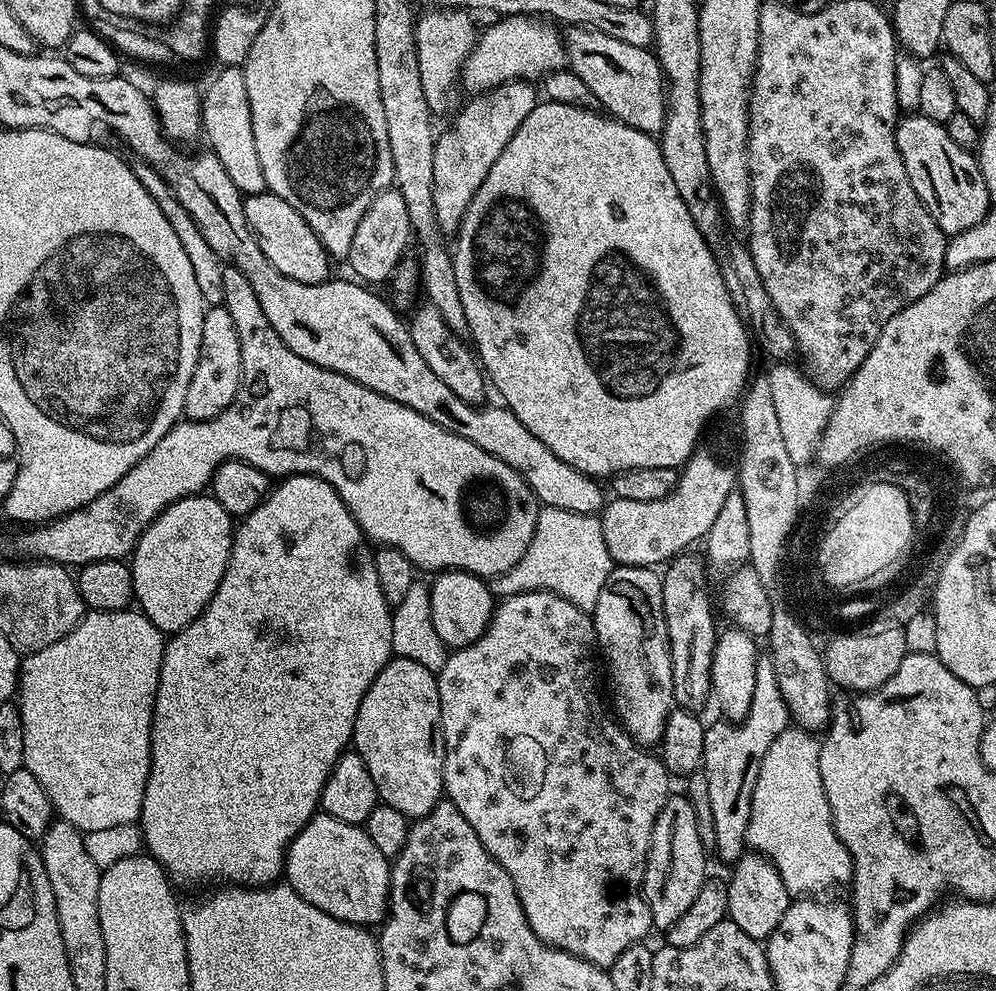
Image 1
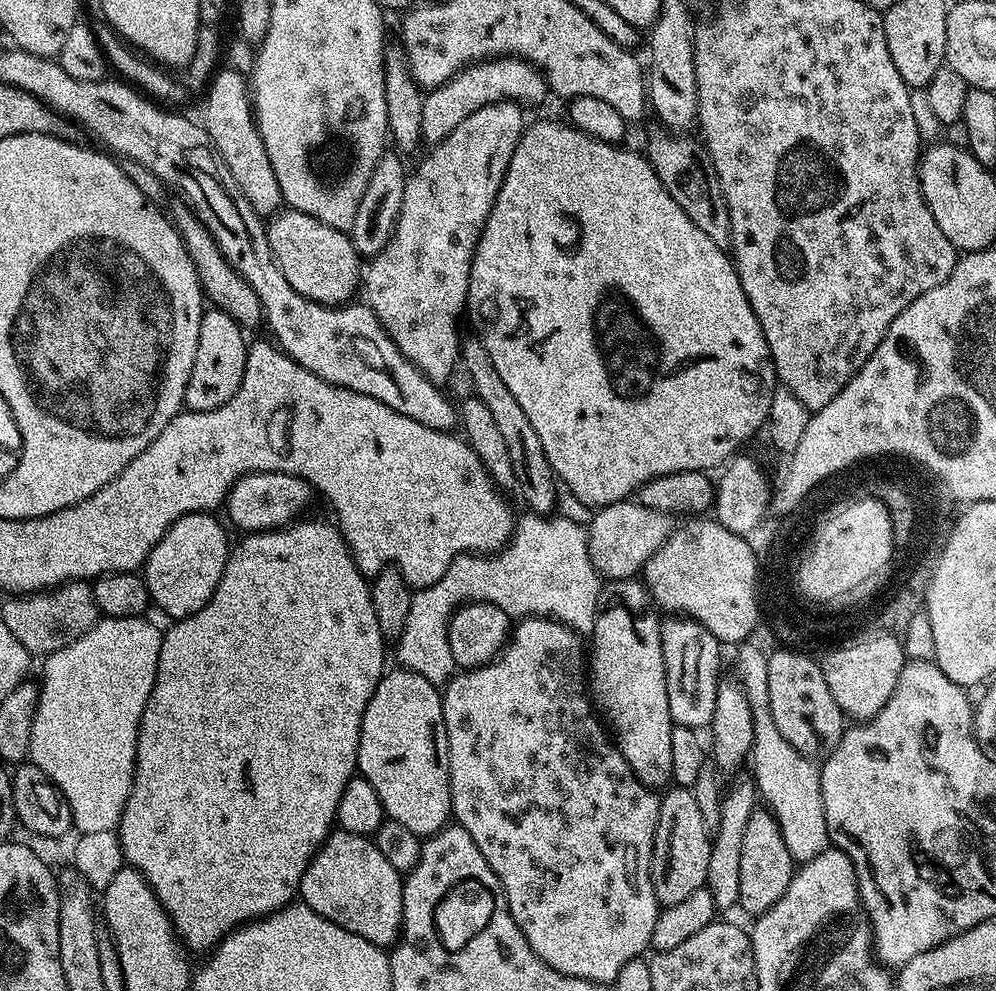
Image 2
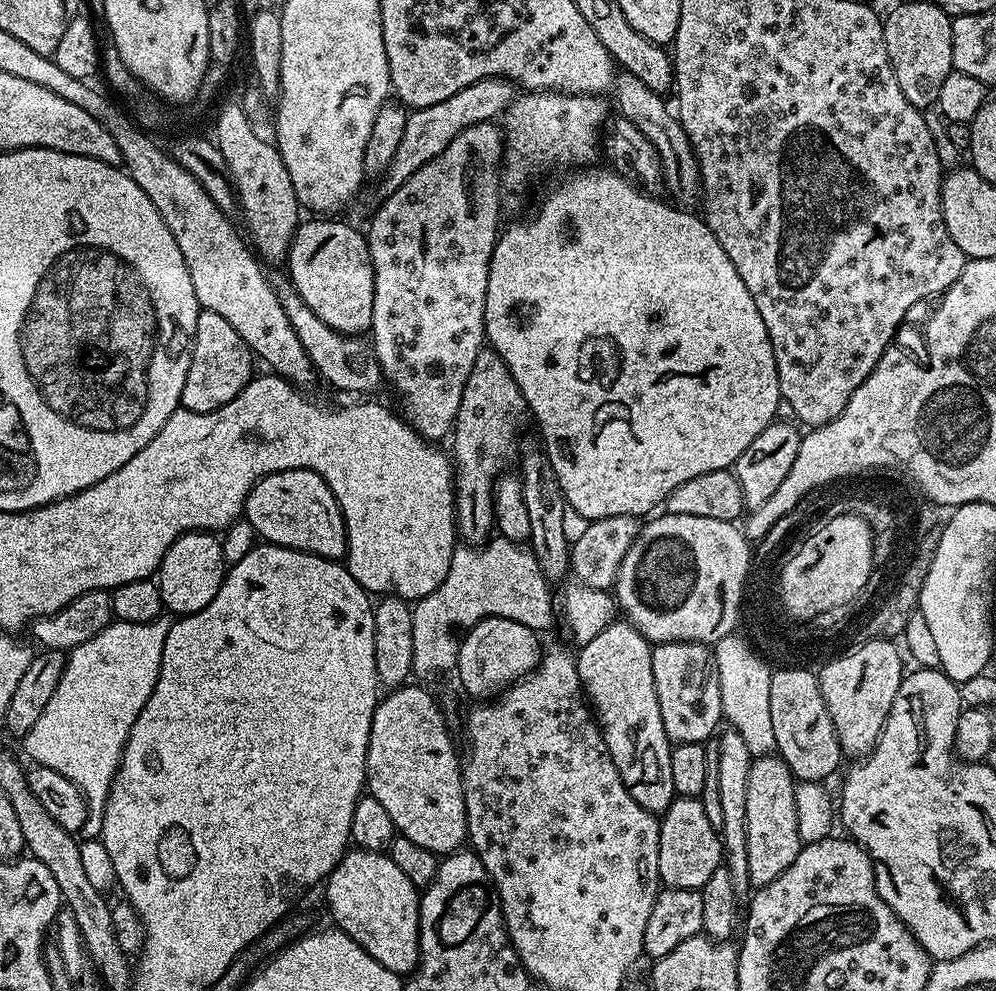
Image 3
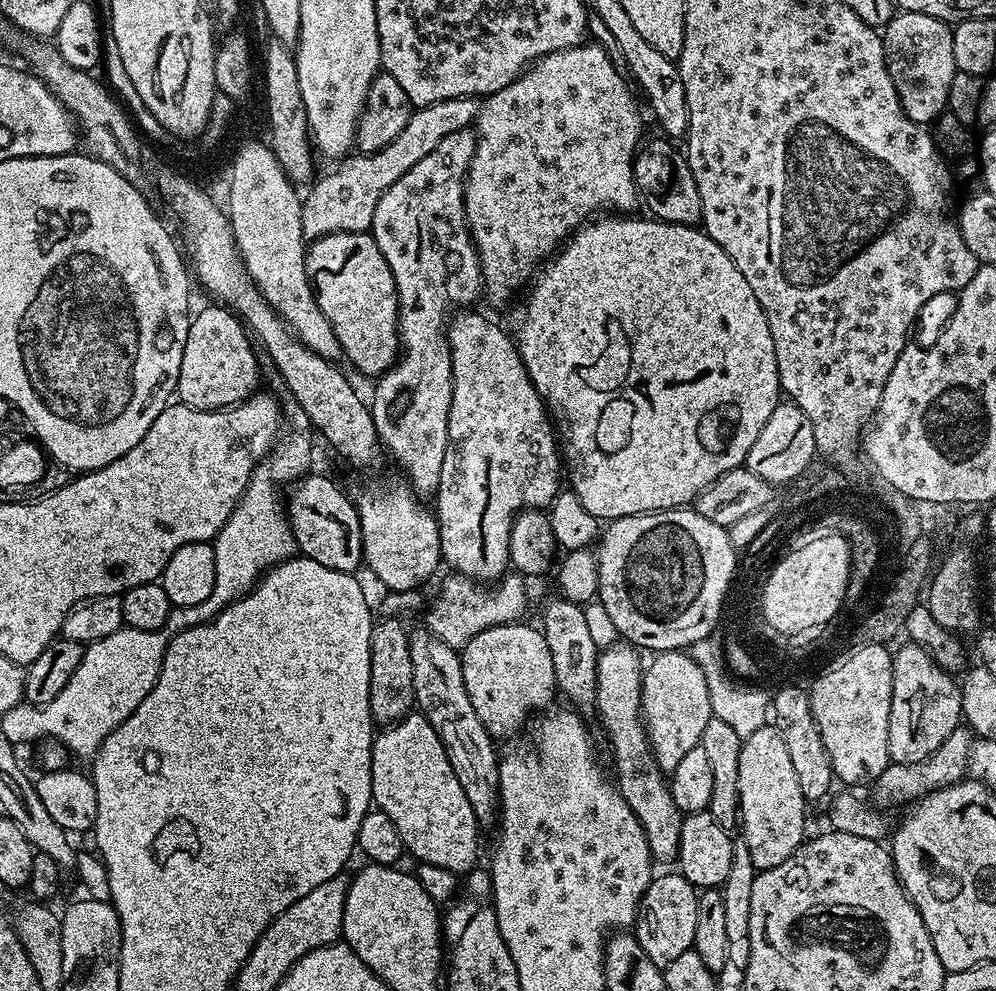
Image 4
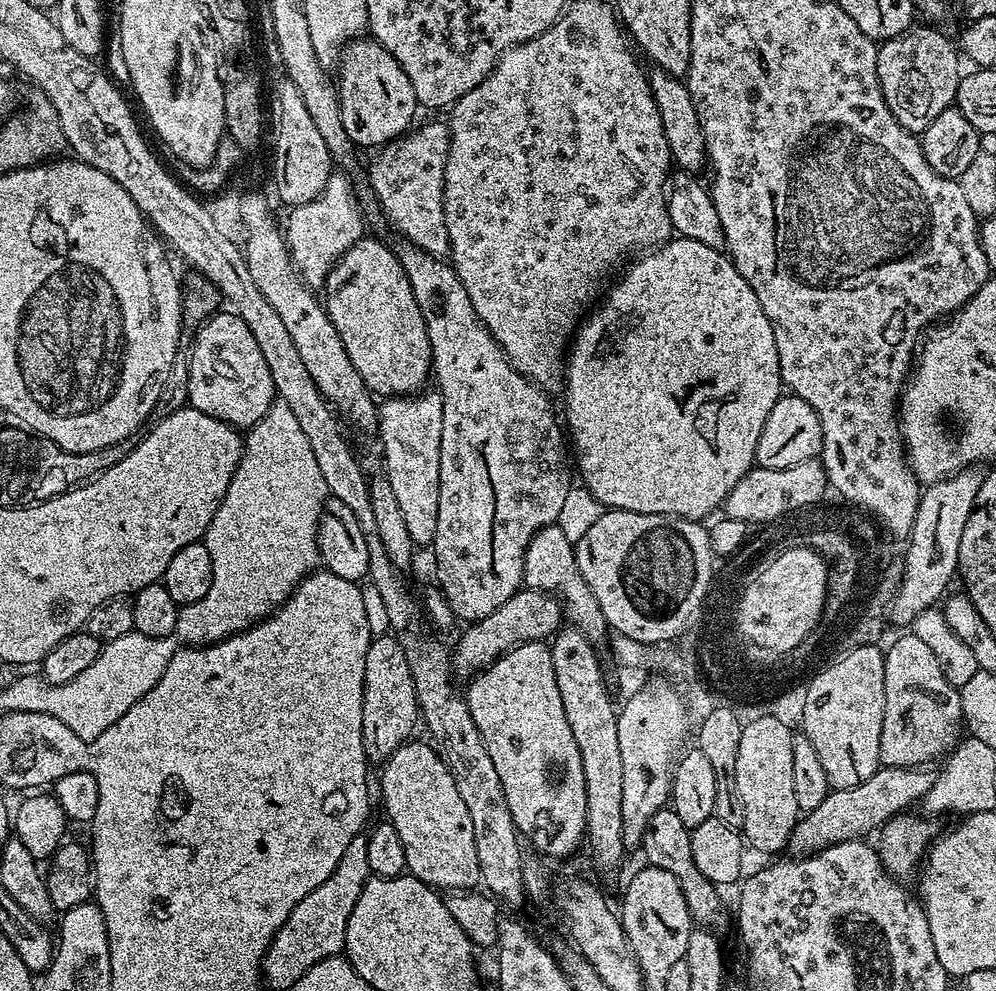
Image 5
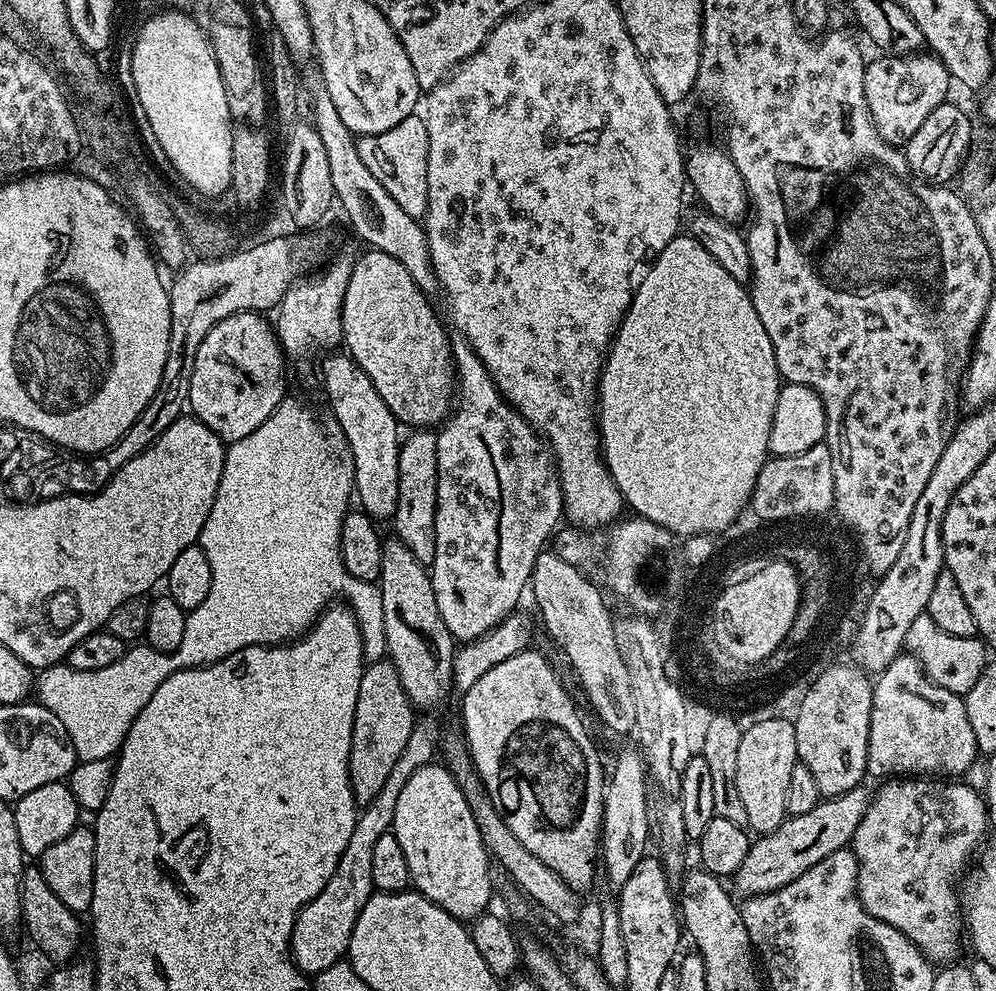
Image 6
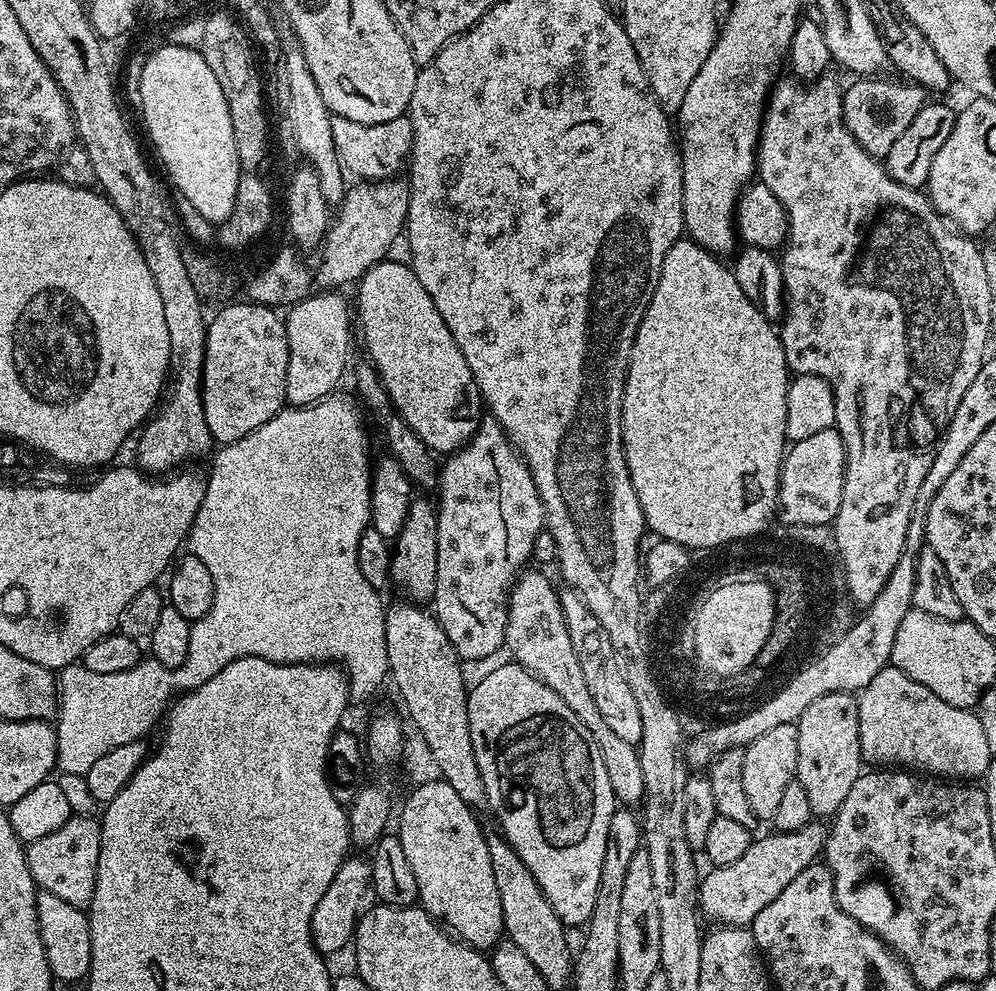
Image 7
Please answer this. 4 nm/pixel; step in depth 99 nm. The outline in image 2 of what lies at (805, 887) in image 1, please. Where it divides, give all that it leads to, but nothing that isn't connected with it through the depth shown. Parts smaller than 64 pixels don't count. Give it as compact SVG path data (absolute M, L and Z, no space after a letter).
M762 718L762 732L753 732L752 751L750 753L751 775L756 781L759 795L766 803L767 811L780 824L786 850L790 850L793 861L813 860L819 852L829 847L826 830L824 803L820 789L820 769L809 757L798 754L774 726L774 718Z

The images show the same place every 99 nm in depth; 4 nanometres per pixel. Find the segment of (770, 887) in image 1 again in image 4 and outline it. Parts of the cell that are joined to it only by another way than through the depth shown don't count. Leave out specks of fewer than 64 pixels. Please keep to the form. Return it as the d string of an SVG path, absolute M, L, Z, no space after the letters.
M765 726L754 730L754 734L743 737L744 745L738 754L738 798L740 799L739 827L744 828L742 839L749 848L750 860L757 870L782 866L786 858L790 858L806 839L804 833L804 807L806 801L798 786L794 766L790 763L790 754L786 751L786 742L780 729Z

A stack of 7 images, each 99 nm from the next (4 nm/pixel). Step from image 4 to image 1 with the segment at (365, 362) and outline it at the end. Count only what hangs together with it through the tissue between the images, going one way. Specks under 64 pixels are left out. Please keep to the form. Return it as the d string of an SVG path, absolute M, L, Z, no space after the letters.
M267 190L255 192L253 196L244 196L244 213L258 246L262 246L262 254L266 254L274 270L286 274L286 278L294 278L307 284L321 284L329 279L328 251L322 246L318 234L310 230L306 218L302 218L302 214L298 214L298 210L290 206L290 202Z

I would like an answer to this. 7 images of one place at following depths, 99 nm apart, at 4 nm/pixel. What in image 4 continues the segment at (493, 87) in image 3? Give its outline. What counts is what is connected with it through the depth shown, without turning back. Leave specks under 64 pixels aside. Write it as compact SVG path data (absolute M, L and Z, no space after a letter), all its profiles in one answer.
M470 96L450 98L446 102L434 102L425 108L416 108L406 126L402 126L402 134L398 134L394 142L382 146L382 150L377 152L352 154L339 161L333 167L336 169L326 173L320 181L317 179L307 189L308 196L306 192L303 197L300 209L305 237L313 241L319 236L335 232L369 231L382 194L386 194L386 190L390 190L390 186L394 186L394 182L398 182L398 178L402 178L410 166L422 162L422 158L426 158L426 154L430 154L430 150L434 150L438 142L446 138L446 134L454 134L469 127L475 121L477 111L477 101Z

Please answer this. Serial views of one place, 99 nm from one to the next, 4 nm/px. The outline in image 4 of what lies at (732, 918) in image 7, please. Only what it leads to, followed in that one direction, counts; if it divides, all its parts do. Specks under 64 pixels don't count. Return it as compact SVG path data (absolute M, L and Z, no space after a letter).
M961 726L951 732L943 742L926 758L909 764L889 763L888 769L874 781L871 789L872 796L879 807L888 810L891 804L904 804L915 801L940 788L949 788L952 784L959 784L969 775L968 763L971 760L971 750L974 743L974 733L968 726Z

